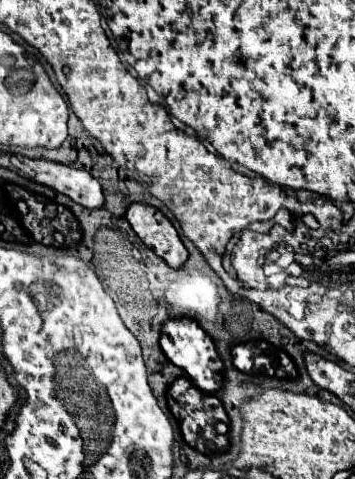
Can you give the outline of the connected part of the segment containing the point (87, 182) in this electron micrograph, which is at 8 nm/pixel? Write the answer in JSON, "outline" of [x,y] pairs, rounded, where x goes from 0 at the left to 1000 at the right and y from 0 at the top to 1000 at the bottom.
{"outline":[[[70,332],[99,361],[99,378],[155,399],[200,411],[211,424],[268,436],[290,428],[285,382],[239,353],[211,353],[200,344],[172,344],[138,332]]]}

